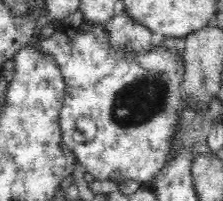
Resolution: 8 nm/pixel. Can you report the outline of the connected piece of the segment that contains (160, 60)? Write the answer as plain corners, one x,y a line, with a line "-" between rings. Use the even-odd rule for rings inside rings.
93,24
87,33
79,29
69,29
63,25
55,27
54,33
47,38
40,38
34,46
42,54
50,54
56,66
60,68
65,80
66,91
62,105
58,107
58,123
60,126
63,145
74,152
76,161
96,181
114,181
117,184
134,180
139,183
148,183
156,171
162,169
166,155
170,151
170,141
178,125
178,113
184,107
182,75
184,69
178,69
178,58
170,54
166,48
156,46
145,54
130,55
124,50
116,50
108,44
106,30
102,24
-
80,117
88,117
96,124
94,138
88,142
75,141
74,132

